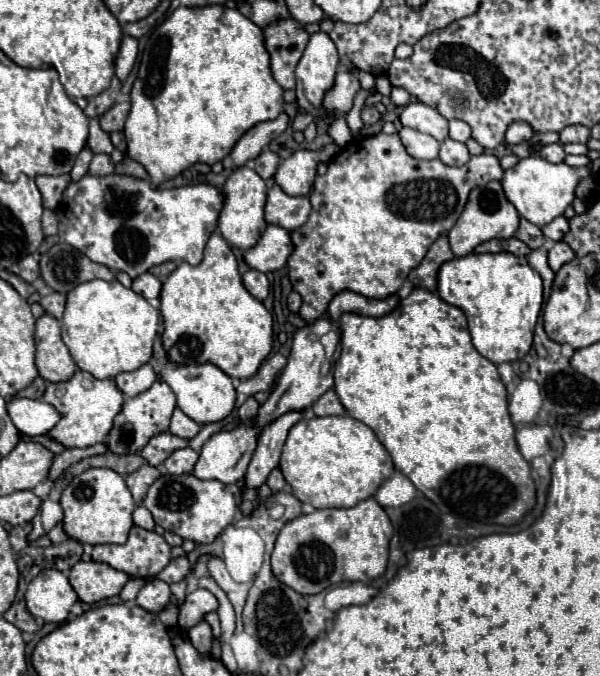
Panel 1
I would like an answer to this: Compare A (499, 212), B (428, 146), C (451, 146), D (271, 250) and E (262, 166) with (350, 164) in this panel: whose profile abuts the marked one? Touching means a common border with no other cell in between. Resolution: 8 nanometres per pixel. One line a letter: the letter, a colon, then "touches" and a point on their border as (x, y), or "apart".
A: touches (468, 199)
B: touches (409, 153)
C: touches (453, 166)
D: touches (292, 248)
E: apart

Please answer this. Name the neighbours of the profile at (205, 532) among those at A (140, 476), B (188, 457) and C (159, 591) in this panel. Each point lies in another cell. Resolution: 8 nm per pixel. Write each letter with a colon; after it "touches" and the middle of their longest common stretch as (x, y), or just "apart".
A: touches (148, 489)
B: touches (178, 474)
C: apart

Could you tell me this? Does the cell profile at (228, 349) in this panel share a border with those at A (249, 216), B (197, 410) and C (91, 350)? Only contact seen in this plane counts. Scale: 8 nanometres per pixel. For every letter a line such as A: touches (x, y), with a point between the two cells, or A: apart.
A: touches (224, 238)
B: touches (192, 364)
C: touches (161, 320)

